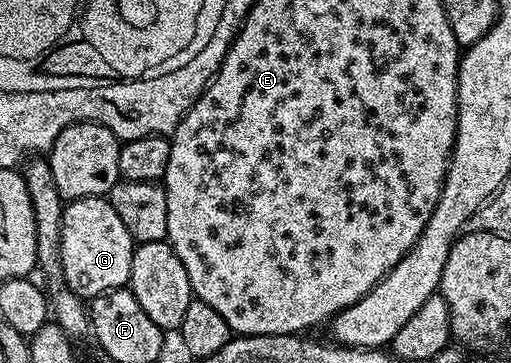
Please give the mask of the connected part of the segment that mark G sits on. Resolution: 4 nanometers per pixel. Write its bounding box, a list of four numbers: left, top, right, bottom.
[60,196,134,298]

